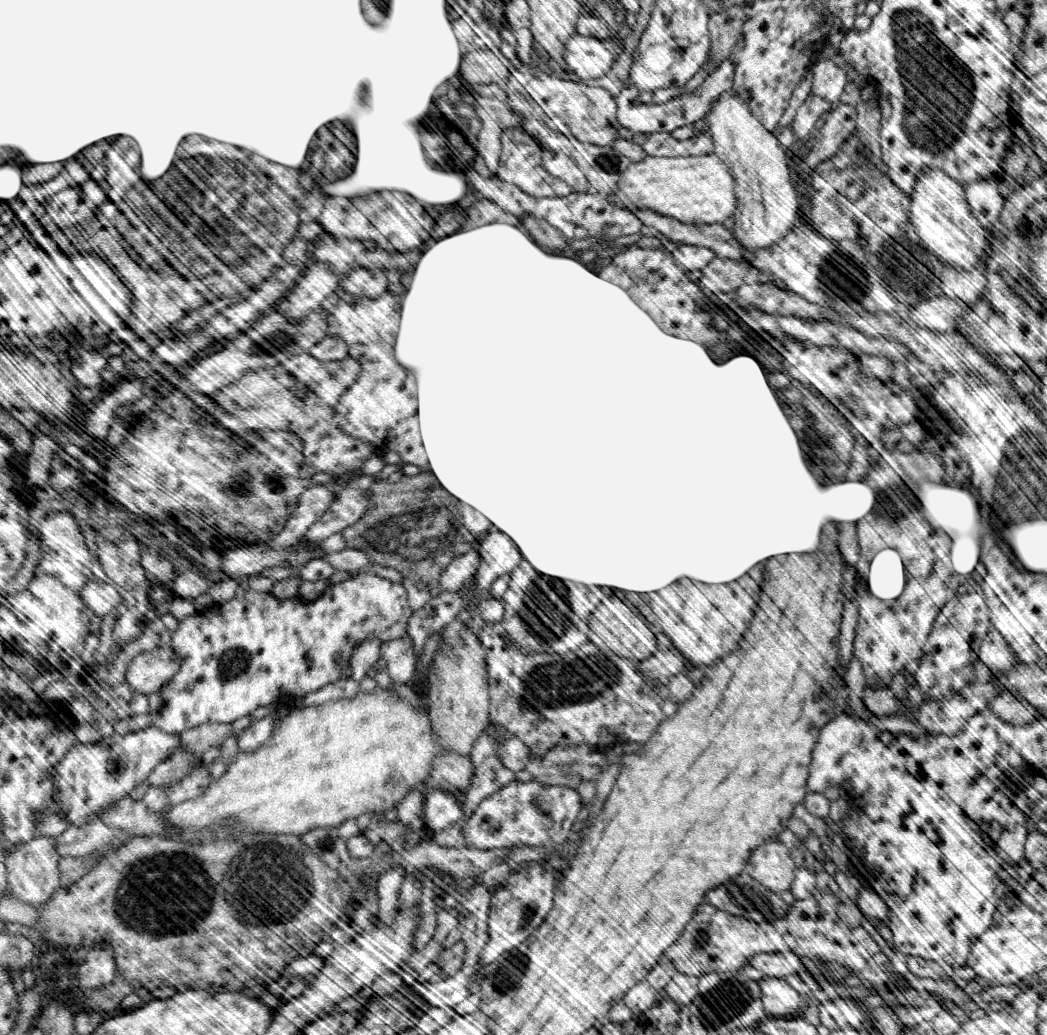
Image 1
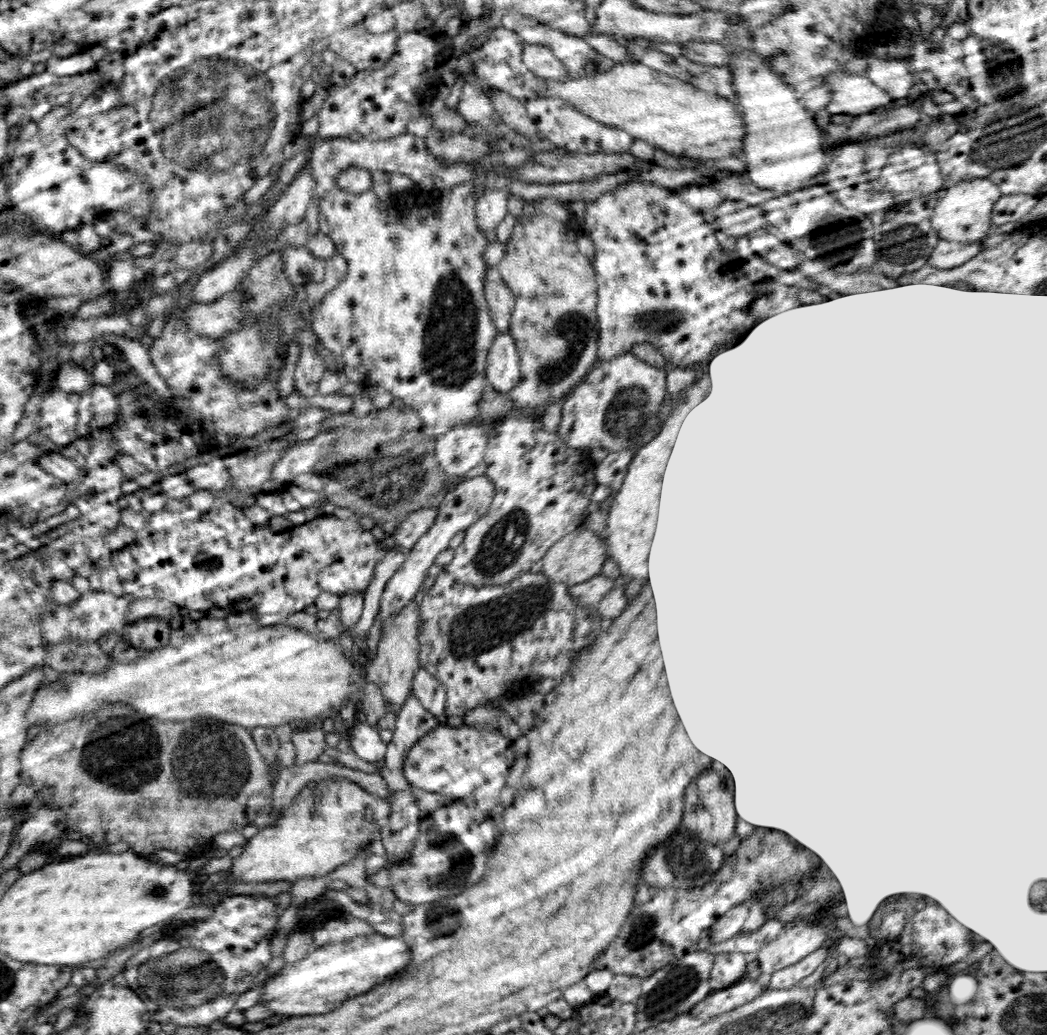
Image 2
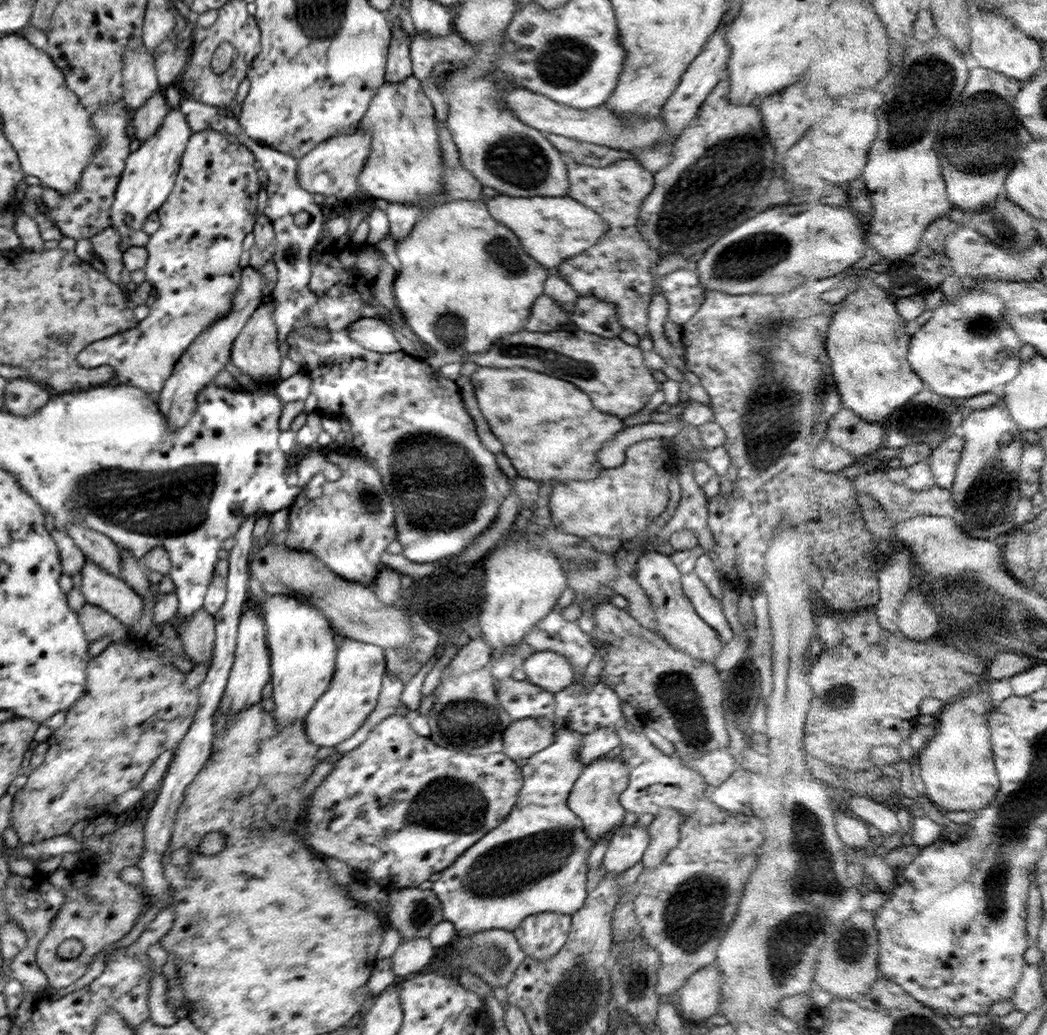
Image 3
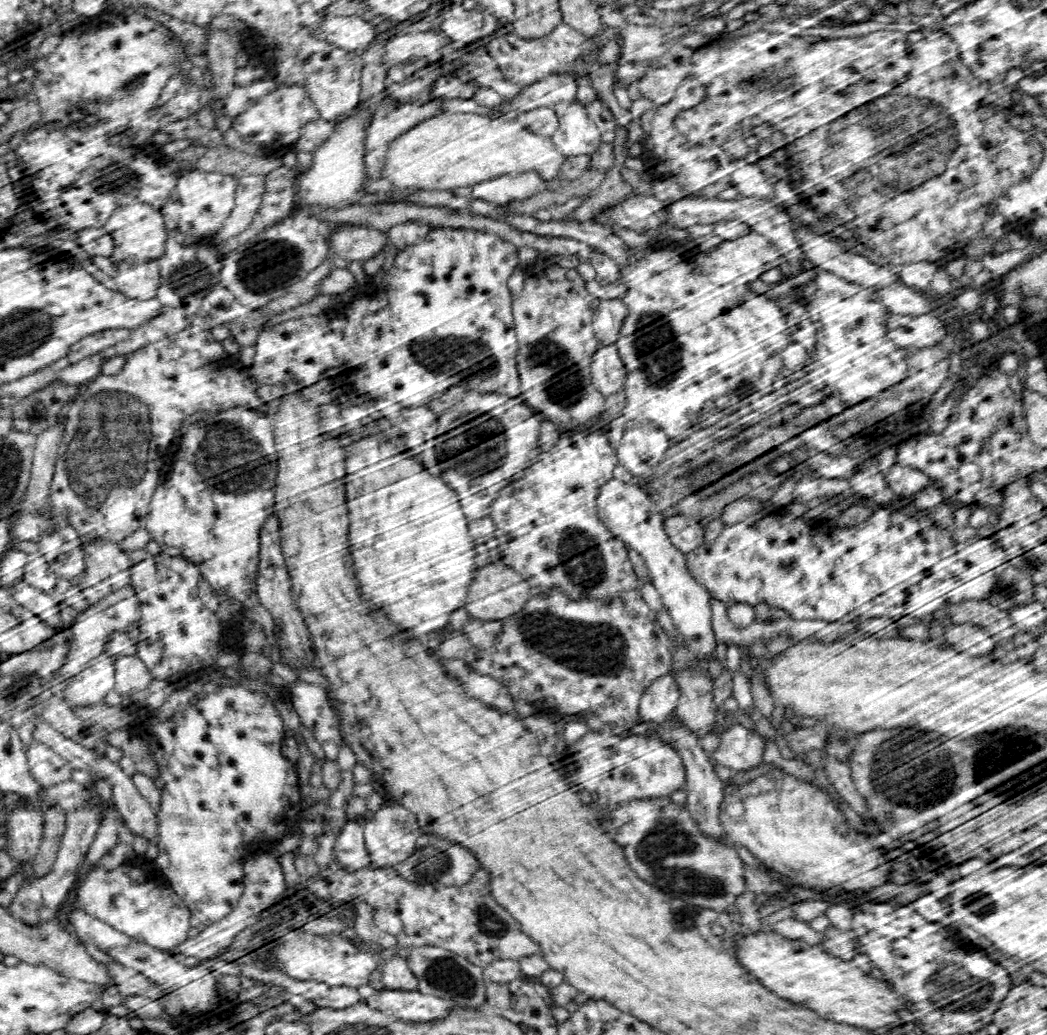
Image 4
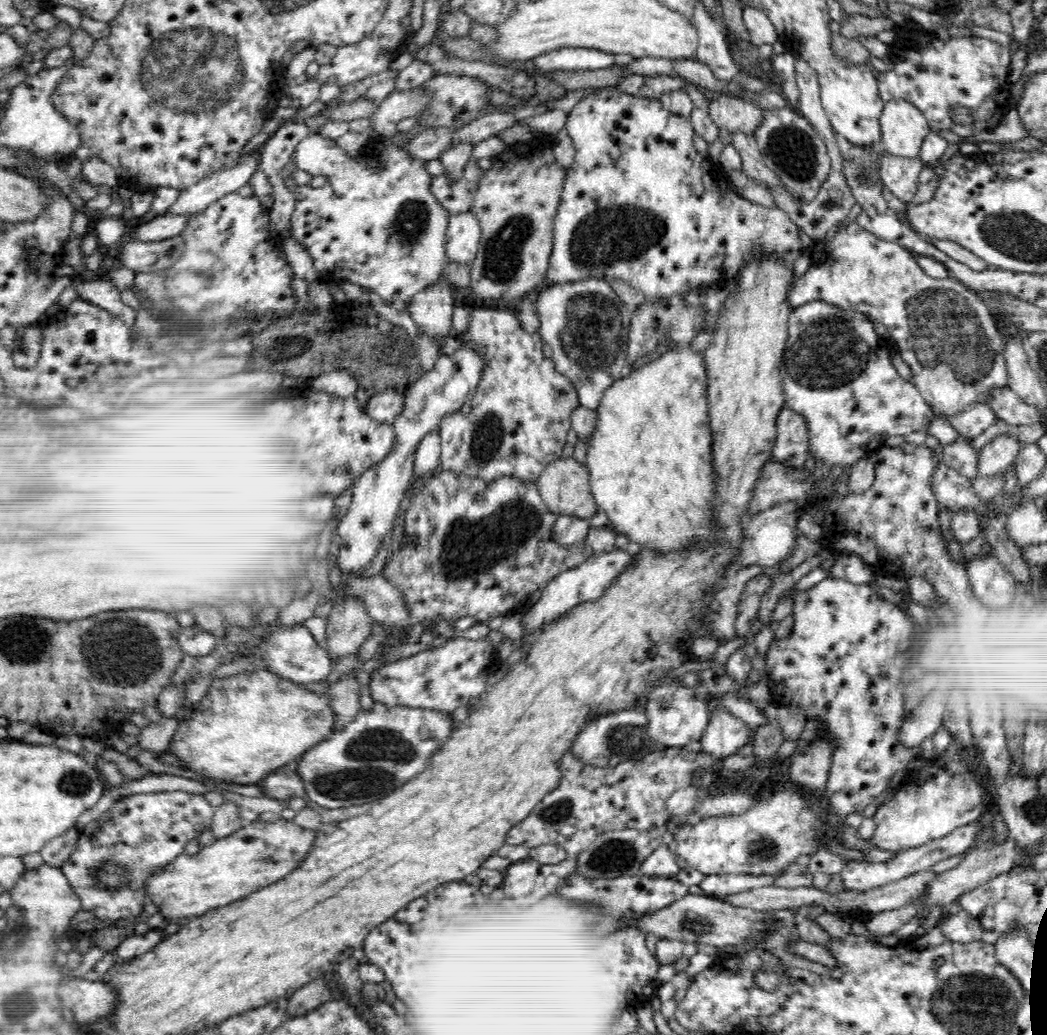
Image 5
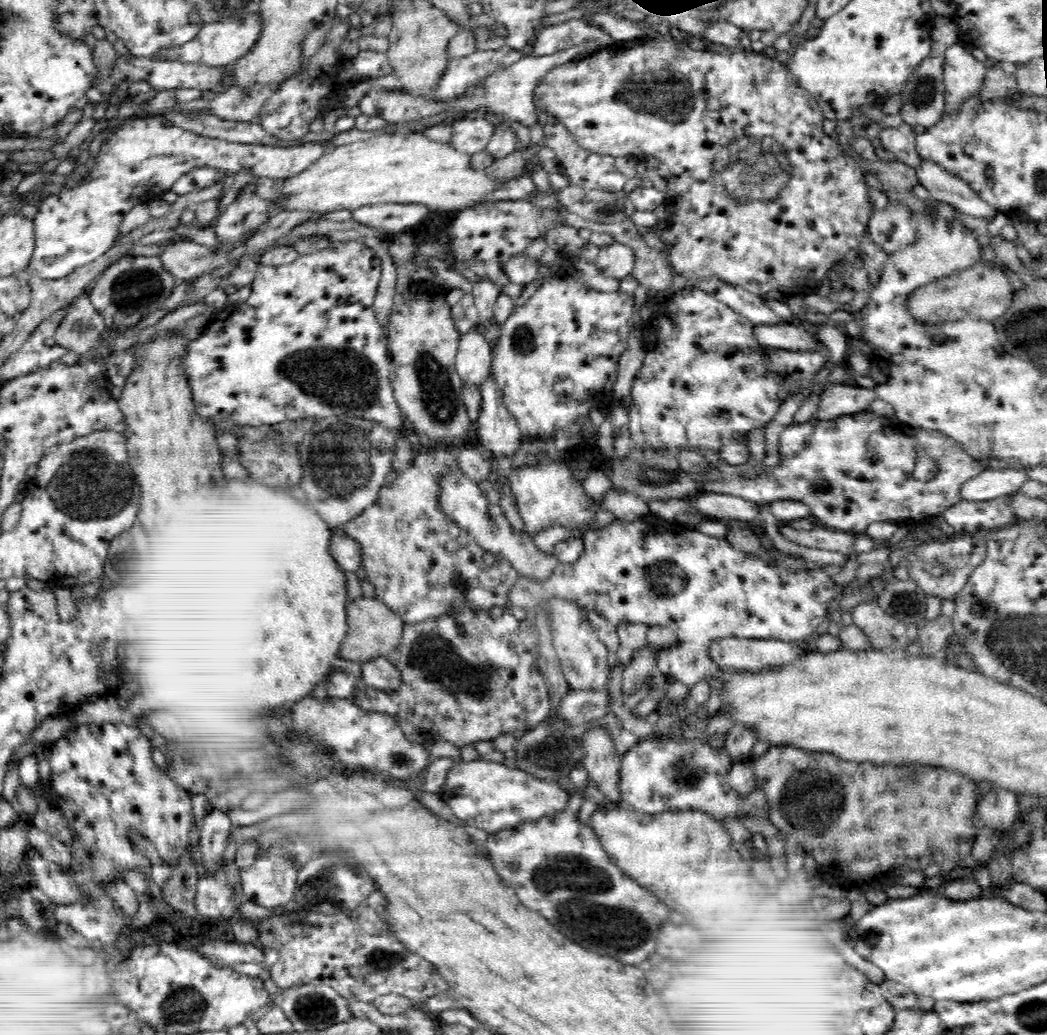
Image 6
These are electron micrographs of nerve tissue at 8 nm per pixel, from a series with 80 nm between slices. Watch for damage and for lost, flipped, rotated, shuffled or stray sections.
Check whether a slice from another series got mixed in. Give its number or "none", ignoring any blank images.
3

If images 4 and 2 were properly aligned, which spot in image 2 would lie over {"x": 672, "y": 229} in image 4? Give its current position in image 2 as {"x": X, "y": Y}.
{"x": 413, "y": 178}

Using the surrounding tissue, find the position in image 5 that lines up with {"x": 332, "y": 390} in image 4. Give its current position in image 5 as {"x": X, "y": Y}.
{"x": 730, "y": 277}

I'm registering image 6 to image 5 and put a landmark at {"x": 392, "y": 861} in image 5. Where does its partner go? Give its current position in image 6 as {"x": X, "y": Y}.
{"x": 574, "y": 1019}

